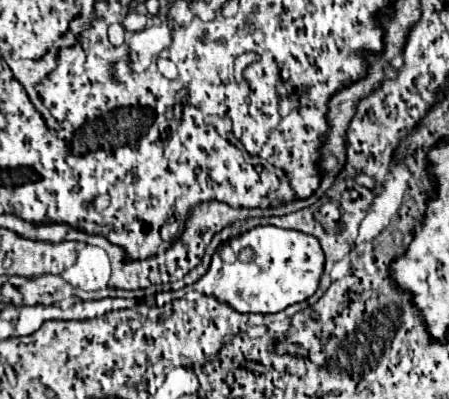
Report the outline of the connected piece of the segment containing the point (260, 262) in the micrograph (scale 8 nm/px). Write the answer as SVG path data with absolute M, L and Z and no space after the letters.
M259 225L245 235L231 239L229 247L235 255L239 255L243 247L251 247L255 259L249 263L241 263L239 259L235 263L227 263L221 255L213 255L209 271L197 283L187 285L181 291L185 293L195 289L213 295L219 301L229 303L239 313L277 313L293 303L309 299L317 291L325 263L317 237L293 229Z

